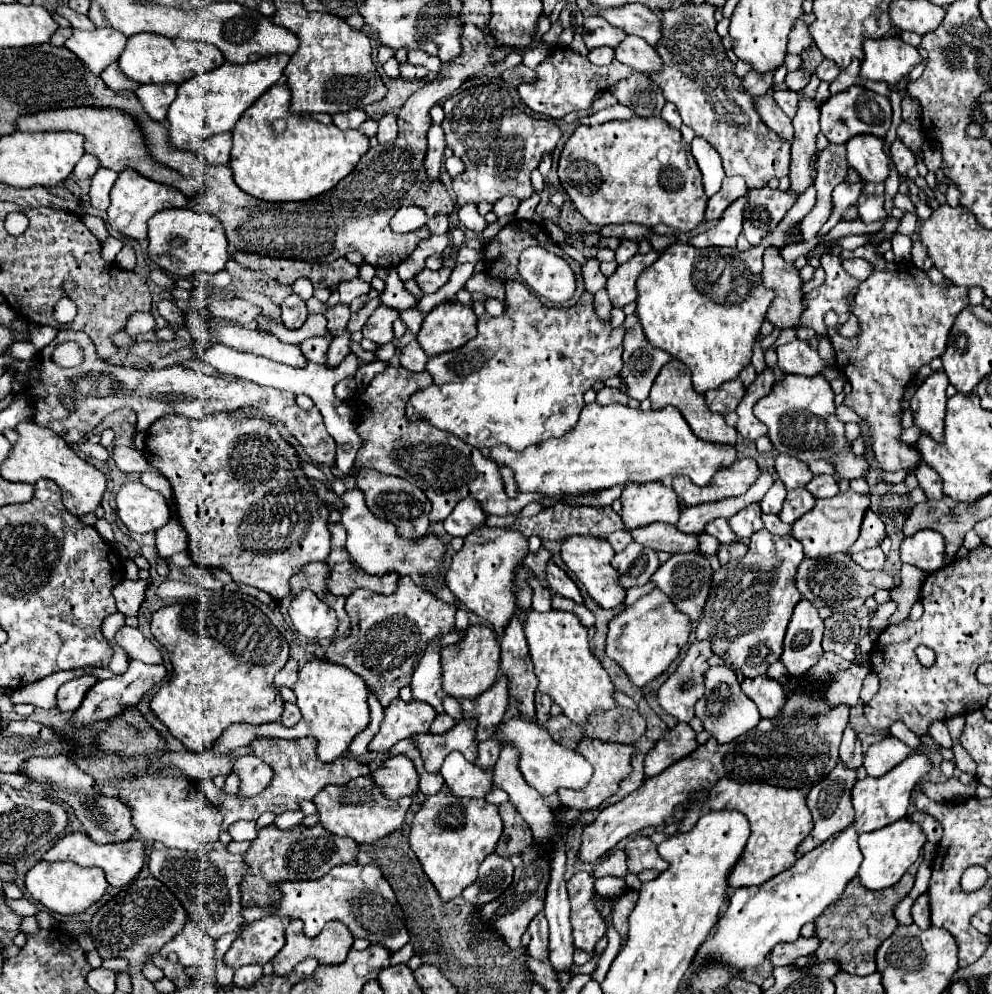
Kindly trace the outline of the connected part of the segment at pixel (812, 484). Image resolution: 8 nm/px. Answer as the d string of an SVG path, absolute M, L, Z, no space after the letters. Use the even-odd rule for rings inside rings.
M817 475L817 477L813 477L813 479L809 481L807 491L809 491L813 497L817 497L817 499L821 499L821 497L835 497L835 495L839 493L839 485L835 483L833 477Z

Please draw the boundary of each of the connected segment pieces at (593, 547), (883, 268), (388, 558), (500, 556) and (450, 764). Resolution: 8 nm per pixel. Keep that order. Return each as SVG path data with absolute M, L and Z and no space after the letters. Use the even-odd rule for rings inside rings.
M571 535L563 539L561 545L561 559L563 563L579 577L579 581L585 585L589 595L599 603L603 609L613 609L625 599L625 589L617 583L617 571L611 567L615 551L605 539L599 537L583 537L583 535Z
M865 245L861 249L855 249L855 251L851 251L851 257L845 257L845 259L853 259L853 257L867 259L873 265L873 273L865 281L860 282L851 277L843 269L841 257L834 257L829 253L821 256L820 263L825 271L825 281L821 286L805 295L804 303L807 305L807 309L805 309L803 317L801 317L801 325L811 327L813 331L817 331L821 335L827 335L831 339L833 349L835 349L837 369L849 377L849 383L853 387L853 391L849 395L845 395L843 403L847 407L851 407L863 419L863 423L869 427L869 433L871 433L871 439L873 439L873 455L875 455L877 463L885 471L913 469L913 467L919 465L921 457L913 447L903 445L899 441L899 435L901 435L901 401L903 401L905 385L919 373L919 369L923 365L929 365L931 359L941 357L945 353L947 337L949 337L951 325L955 323L955 317L969 305L969 289L967 287L957 287L957 285L949 285L949 287L935 285L935 283L931 283L927 273L917 269L911 261L899 263L899 265L889 263L883 257L877 255L877 247L873 247L873 245ZM853 287L857 287L857 297L855 297L855 307L849 309L847 301L845 301L845 295ZM827 311L835 311L839 315L839 323L833 329L829 329L823 323L823 317L825 317ZM851 313L855 313L855 317L859 319L859 335L849 341L849 339L839 335L839 327L849 319Z
M359 489L343 493L339 499L347 505L345 509L341 509L341 513L343 513L341 523L347 529L347 551L359 569L363 569L365 573L371 573L371 575L383 575L387 571L395 571L399 575L409 575L411 579L417 581L419 587L423 587L423 573L441 577L439 567L443 563L445 545L435 535L425 535L425 537L413 539L413 541L401 539L397 535L395 525L373 517L373 513L367 509L365 497Z
M485 525L473 531L465 539L463 549L455 553L451 567L445 573L445 583L469 611L491 623L497 635L503 635L515 615L515 573L523 565L525 555L527 539L521 533L501 527L491 529Z
M453 751L445 759L441 775L453 797L485 797L493 779L493 773L487 773L475 763L469 763L459 751Z

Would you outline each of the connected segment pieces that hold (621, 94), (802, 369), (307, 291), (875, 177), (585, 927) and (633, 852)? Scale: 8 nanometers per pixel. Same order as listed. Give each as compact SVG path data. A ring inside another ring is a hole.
M637 71L609 91L621 105L633 109L637 117L659 117L663 105L667 103L659 85L655 85L649 75Z
M799 339L777 347L777 357L779 357L779 367L785 373L793 373L793 375L819 375L823 373L829 363L825 363L817 349L813 349L809 343L803 343Z
M305 277L297 279L297 281L295 281L295 285L293 285L293 293L295 293L295 295L299 295L303 301L311 299L311 297L313 297L313 285L311 285L311 281L309 281L309 279L305 279Z
M853 137L847 141L846 155L849 165L859 171L865 181L885 183L889 177L889 157L883 151L879 137Z
M587 871L575 873L567 881L567 891L569 891L569 901L571 901L571 927L573 927L573 943L575 947L593 953L595 943L605 935L605 921L599 915L593 897L593 875Z
M633 837L623 851L627 853L627 867L633 873L641 873L643 869L655 869L663 873L667 869L667 863L659 863L657 845L649 837Z

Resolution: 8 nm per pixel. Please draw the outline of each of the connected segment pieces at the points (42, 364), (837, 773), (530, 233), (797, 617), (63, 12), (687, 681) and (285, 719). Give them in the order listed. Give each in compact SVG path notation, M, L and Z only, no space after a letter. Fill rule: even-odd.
M59 331L55 341L43 349L43 357L39 357L37 363L39 377L29 385L33 393L33 409L35 409L35 423L41 427L49 427L55 433L59 433L69 445L79 443L87 433L91 433L105 415L109 415L115 409L131 407L139 417L139 429L147 431L149 425L169 413L185 415L191 419L203 417L207 413L217 411L235 411L235 409L251 409L259 415L265 415L269 419L277 419L283 423L291 435L297 437L297 441L303 445L305 453L315 463L333 465L335 463L335 441L325 431L323 419L319 411L313 407L309 411L303 411L295 403L295 395L287 391L277 391L271 387L259 387L251 381L223 381L219 377L205 377L197 375L191 369L185 369L181 365L177 367L163 367L163 369L133 369L133 367L117 367L105 361L99 361L95 355L93 341L81 333L81 331ZM63 341L75 341L81 345L85 353L85 361L73 369L63 369L53 363L51 353L55 345ZM59 393L67 393L67 397L75 397L75 409L67 413L63 409L63 401L59 401Z
M837 765L817 787L811 787L807 793L807 807L813 815L813 831L803 839L803 843L799 845L797 855L805 855L811 849L819 847L821 843L825 843L829 837L833 837L835 833L847 829L847 825L853 823L853 805L851 805L851 789L855 785L855 771L847 769L845 765Z
M509 223L495 239L491 239L489 243L487 243L487 247L485 247L485 271L491 275L491 277L495 277L495 279L499 279L499 281L509 281L509 279L517 279L519 282L524 282L522 277L519 277L519 271L517 271L517 265L519 265L519 255L521 255L521 251L523 249L527 249L527 247L531 247L531 245L541 245L541 247L545 247L547 251L551 251L551 253L557 253L559 257L563 257L569 265L571 265L571 269L573 269L573 273L577 275L577 287L572 296L572 298L566 302L560 304L561 307L568 308L576 305L581 297L581 293L585 291L585 285L583 285L583 277L579 277L579 269L581 269L581 265L577 263L577 261L573 261L571 257L567 257L565 253L563 253L563 249L543 231L543 229L539 229L537 225L531 225L531 229L515 229L515 225L513 223Z
M801 599L789 621L781 655L781 663L791 675L805 673L819 661L823 655L821 637L823 619L819 617L817 607L807 599Z
M59 7L59 9L57 9L57 13L59 13L61 17L65 17L65 19L75 27L75 29L85 29L85 31L97 29L97 27L95 27L95 23L91 23L87 15L75 13L75 11L73 11L73 9L69 9L69 7Z
M695 641L677 671L659 687L659 705L679 723L689 723L695 717L695 703L703 697L703 673L711 655L709 641Z
M285 703L285 705L283 705L281 723L283 723L285 727L291 727L291 725L295 725L299 719L301 719L301 715L299 715L299 711L295 709L295 705L293 705L293 703Z

